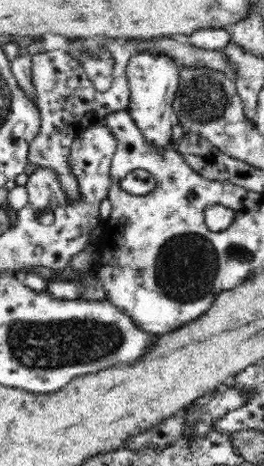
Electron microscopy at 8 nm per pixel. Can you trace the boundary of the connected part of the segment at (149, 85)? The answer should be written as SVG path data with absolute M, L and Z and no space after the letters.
M138 53L126 65L127 83L130 86L130 101L127 111L142 133L143 141L157 153L164 153L173 144L172 126L175 124L174 97L178 89L178 71L184 65L165 55Z

